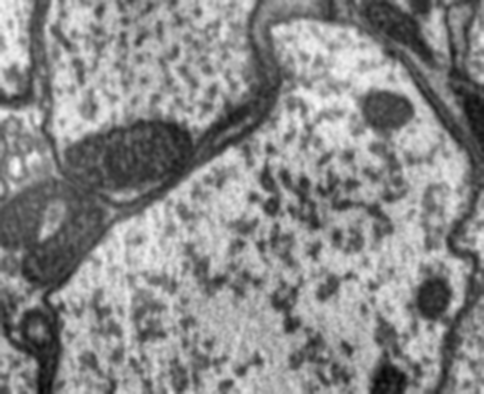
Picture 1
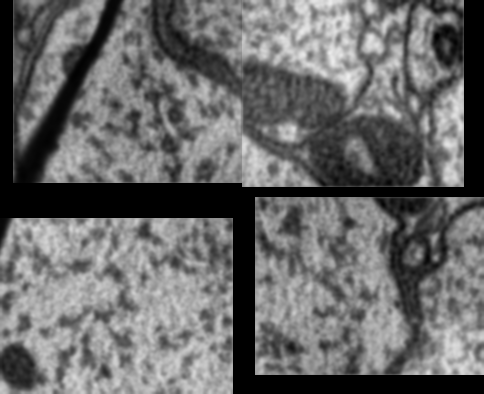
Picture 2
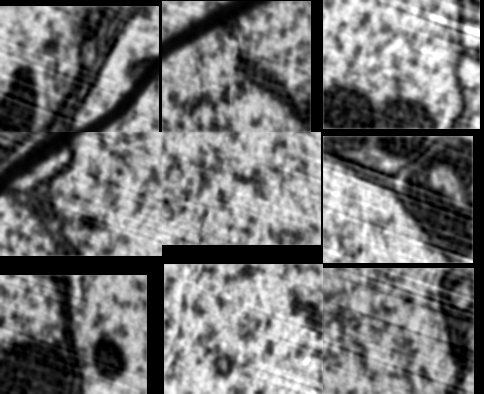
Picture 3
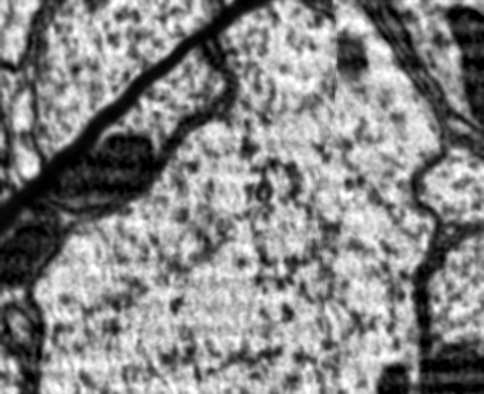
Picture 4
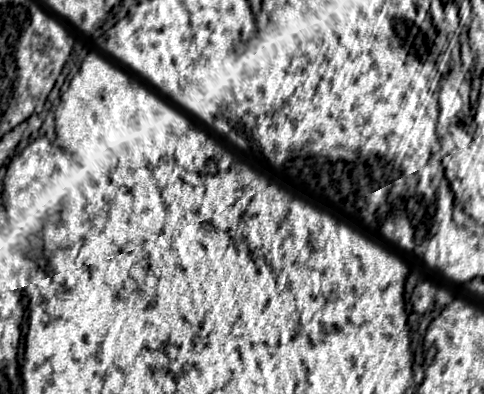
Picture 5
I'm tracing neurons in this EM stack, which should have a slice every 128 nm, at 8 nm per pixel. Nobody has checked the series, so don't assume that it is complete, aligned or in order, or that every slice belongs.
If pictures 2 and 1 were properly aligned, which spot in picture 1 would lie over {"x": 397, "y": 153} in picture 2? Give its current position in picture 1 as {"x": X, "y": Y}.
{"x": 13, "y": 219}

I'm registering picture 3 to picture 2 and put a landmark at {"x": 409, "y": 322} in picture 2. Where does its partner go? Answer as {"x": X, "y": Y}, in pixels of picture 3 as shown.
{"x": 449, "y": 362}

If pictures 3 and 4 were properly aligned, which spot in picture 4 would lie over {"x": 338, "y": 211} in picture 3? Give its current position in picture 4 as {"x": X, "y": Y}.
{"x": 140, "y": 245}

